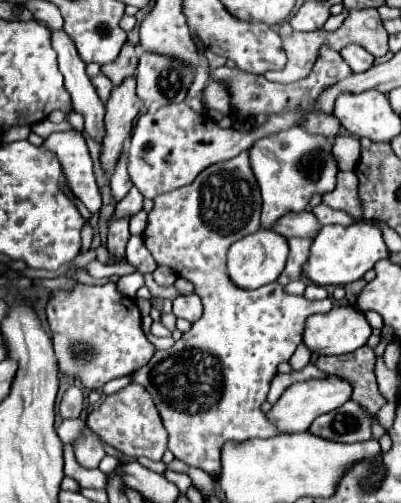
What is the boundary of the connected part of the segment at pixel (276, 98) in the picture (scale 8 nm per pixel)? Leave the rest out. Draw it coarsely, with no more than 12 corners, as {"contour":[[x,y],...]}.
{"contour":[[322,47],[308,77],[272,83],[238,67],[210,69],[232,117],[312,111],[352,69]]}

